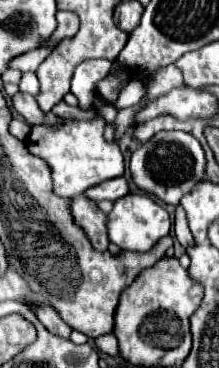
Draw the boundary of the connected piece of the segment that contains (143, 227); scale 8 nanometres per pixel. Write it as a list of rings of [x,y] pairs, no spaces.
[[[128,193],[114,201],[114,209],[106,215],[106,227],[108,227],[108,237],[110,243],[116,243],[122,251],[150,251],[158,239],[170,233],[170,215],[164,207],[160,207],[154,197],[142,195],[142,193]]]

